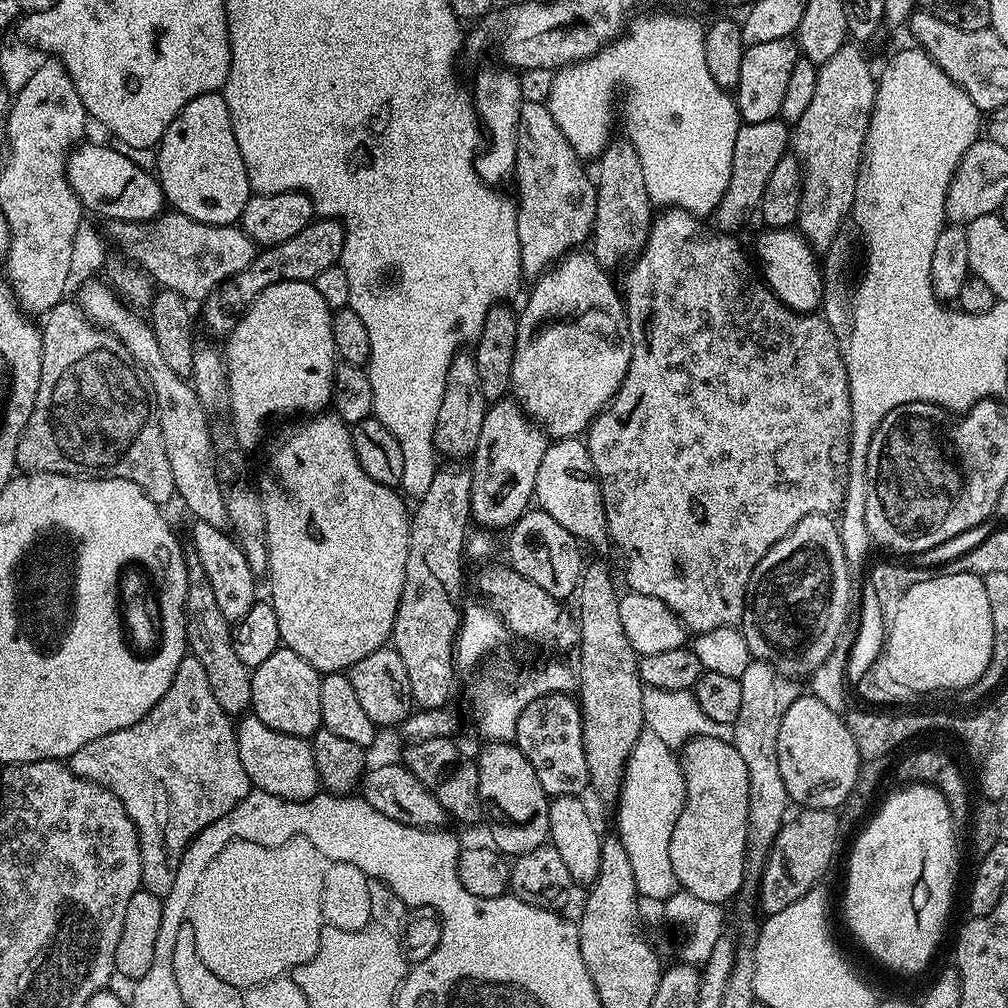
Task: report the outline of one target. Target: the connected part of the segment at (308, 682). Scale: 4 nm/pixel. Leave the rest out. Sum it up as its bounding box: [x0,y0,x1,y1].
[251,647,322,738]

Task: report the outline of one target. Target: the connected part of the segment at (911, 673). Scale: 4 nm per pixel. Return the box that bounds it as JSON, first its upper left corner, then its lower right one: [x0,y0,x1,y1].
[883,574,991,688]

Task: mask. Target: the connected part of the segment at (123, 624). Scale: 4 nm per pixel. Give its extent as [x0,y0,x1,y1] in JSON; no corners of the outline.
[112,556,168,664]

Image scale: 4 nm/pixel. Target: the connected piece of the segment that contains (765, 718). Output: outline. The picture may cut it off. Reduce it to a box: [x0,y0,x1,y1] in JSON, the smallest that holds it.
[735,660,798,901]

